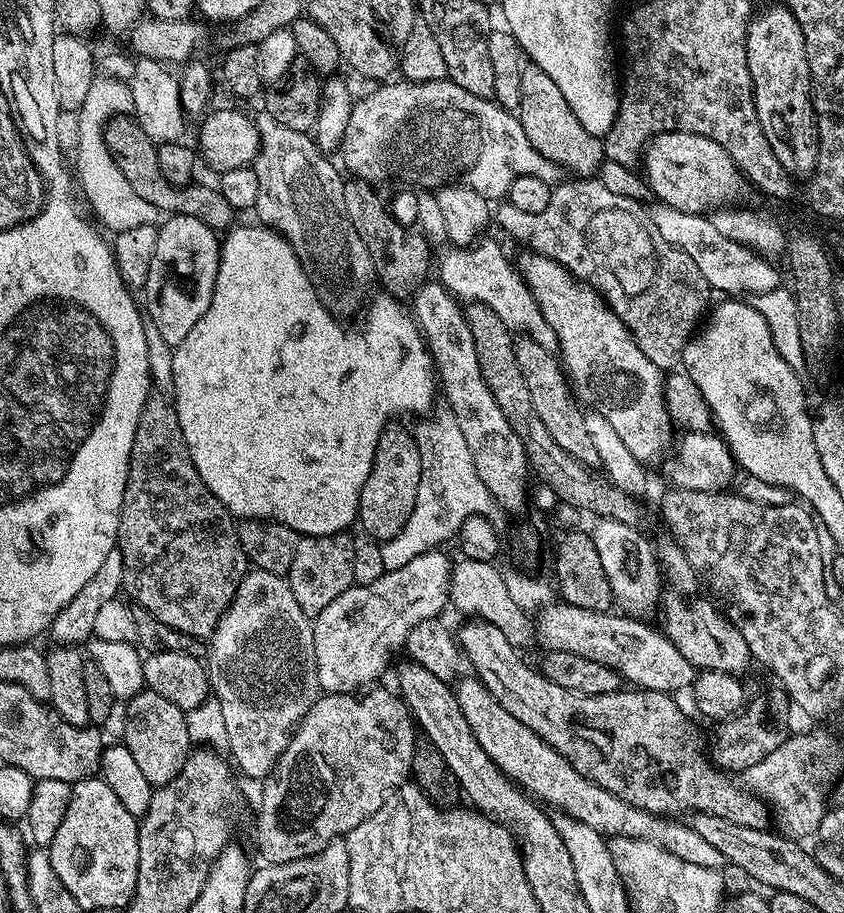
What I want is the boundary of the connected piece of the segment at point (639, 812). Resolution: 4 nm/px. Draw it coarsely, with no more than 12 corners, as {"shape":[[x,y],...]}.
{"shape":[[481,680],[454,691],[478,746],[537,801],[605,838],[725,867],[683,819],[582,778]]}

